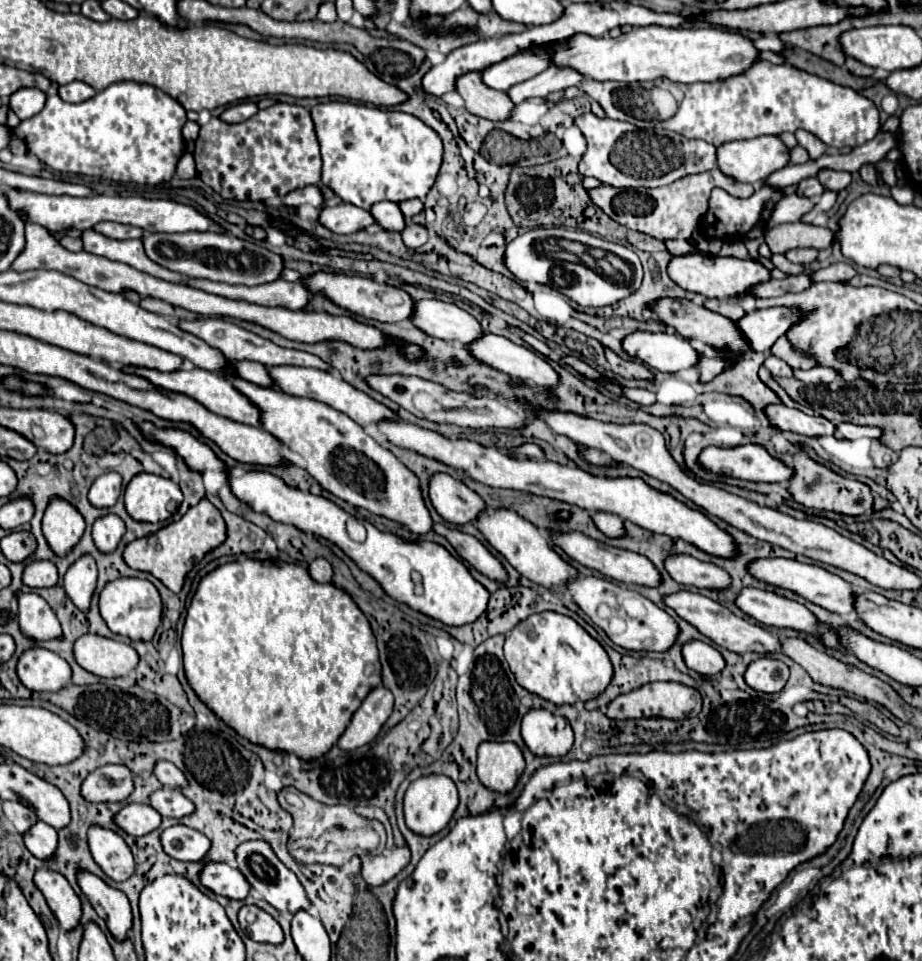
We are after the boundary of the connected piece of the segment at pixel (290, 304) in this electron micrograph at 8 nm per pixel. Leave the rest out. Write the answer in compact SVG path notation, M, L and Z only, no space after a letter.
M189 279L189 285L203 289L207 293L229 297L229 299L243 299L243 301L265 305L265 307L285 307L285 309L299 309L299 311L305 309L313 297L313 293L305 291L301 283L289 283L283 279L257 285L257 287L213 283L207 279Z

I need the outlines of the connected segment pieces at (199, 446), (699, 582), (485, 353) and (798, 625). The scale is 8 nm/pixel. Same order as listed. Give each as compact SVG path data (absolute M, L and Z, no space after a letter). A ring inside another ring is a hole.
M139 423L141 431L157 441L163 443L167 447L173 447L177 451L177 455L181 455L185 459L185 463L193 469L193 471L205 471L205 469L217 469L217 471L225 471L223 463L213 455L211 447L205 443L199 443L195 437L191 437L185 431L177 431L177 429L157 429L151 423Z
M667 555L665 569L673 581L681 585L693 585L697 589L725 589L729 587L729 575L713 563L697 561L691 555Z
M487 333L483 339L469 345L469 351L483 363L527 383L539 387L555 387L559 373L535 351L515 345L505 337Z
M743 587L735 599L735 605L747 613L749 617L753 617L755 621L759 621L761 625L773 625L773 627L791 627L795 631L801 631L801 633L811 633L815 637L819 637L827 647L835 647L835 649L841 649L839 647L839 641L837 641L837 633L833 631L833 627L829 625L817 625L817 619L813 617L811 611L807 611L807 607L803 607L801 603L797 601L791 601L787 597L781 597L773 591L763 591L763 589L755 589L755 587Z

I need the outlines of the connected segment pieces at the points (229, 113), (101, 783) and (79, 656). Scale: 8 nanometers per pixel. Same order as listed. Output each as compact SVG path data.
M253 101L237 103L237 105L229 107L229 109L225 109L225 111L221 113L221 119L223 119L225 123L243 123L245 119L253 117L257 111L259 111L259 107L257 107L257 103L253 103Z
M103 765L87 775L81 795L91 803L125 801L133 789L133 773L125 765Z
M89 633L75 641L75 659L97 677L123 677L137 667L139 655L131 645Z

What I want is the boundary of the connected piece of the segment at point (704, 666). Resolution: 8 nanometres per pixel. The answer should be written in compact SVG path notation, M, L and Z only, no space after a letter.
M697 639L687 641L683 645L681 653L683 653L687 667L701 675L715 675L715 673L723 671L723 667L725 667L725 659L721 657L721 653L713 645L707 645Z

